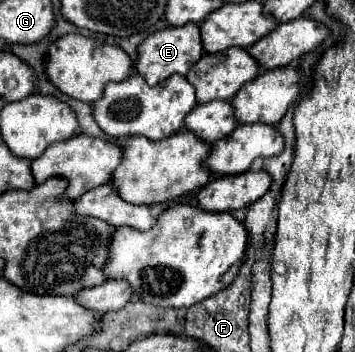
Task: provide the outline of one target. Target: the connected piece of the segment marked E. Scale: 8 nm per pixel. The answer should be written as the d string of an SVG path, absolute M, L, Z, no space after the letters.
M186 23L182 27L168 27L162 31L156 31L148 35L142 45L138 47L138 61L136 61L136 71L146 79L148 85L158 85L170 75L186 75L190 67L200 61L204 55L202 39L200 39L200 27L196 23Z

